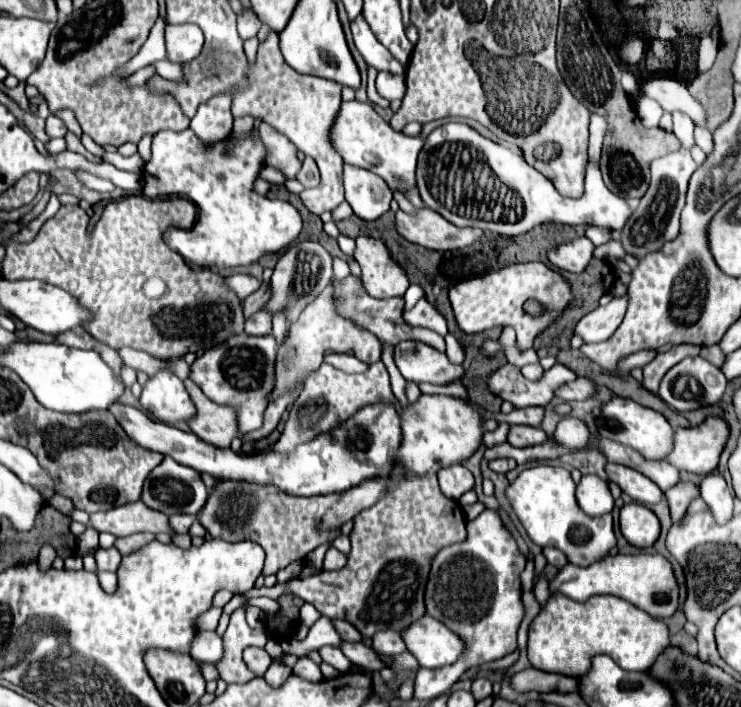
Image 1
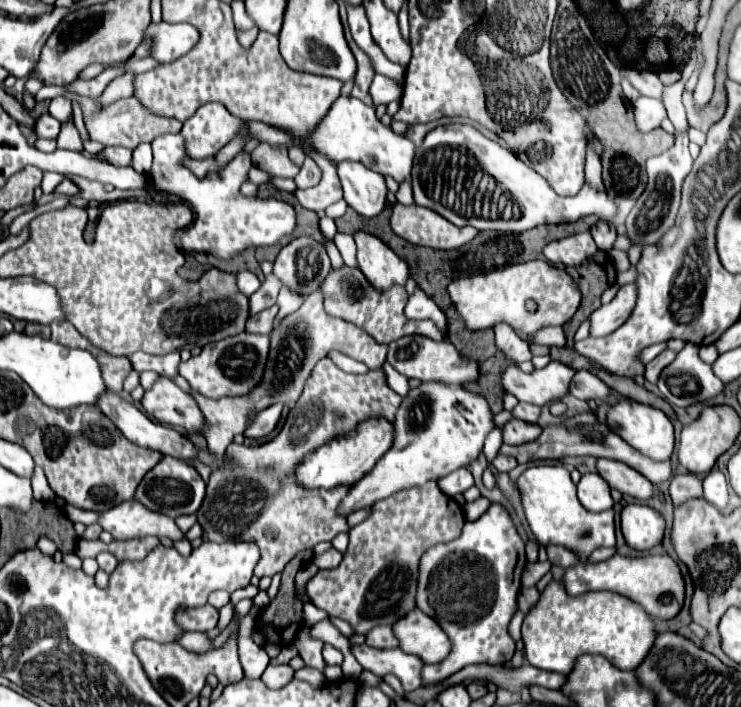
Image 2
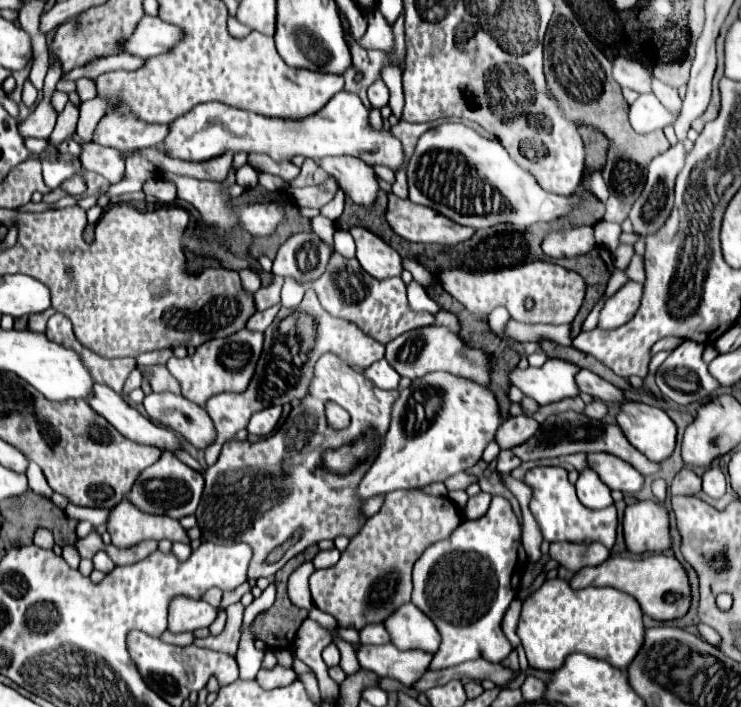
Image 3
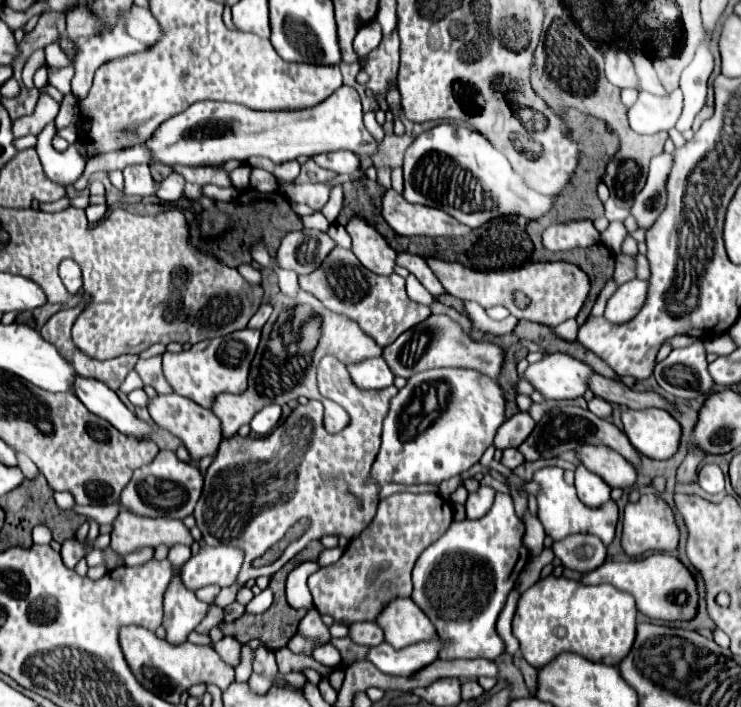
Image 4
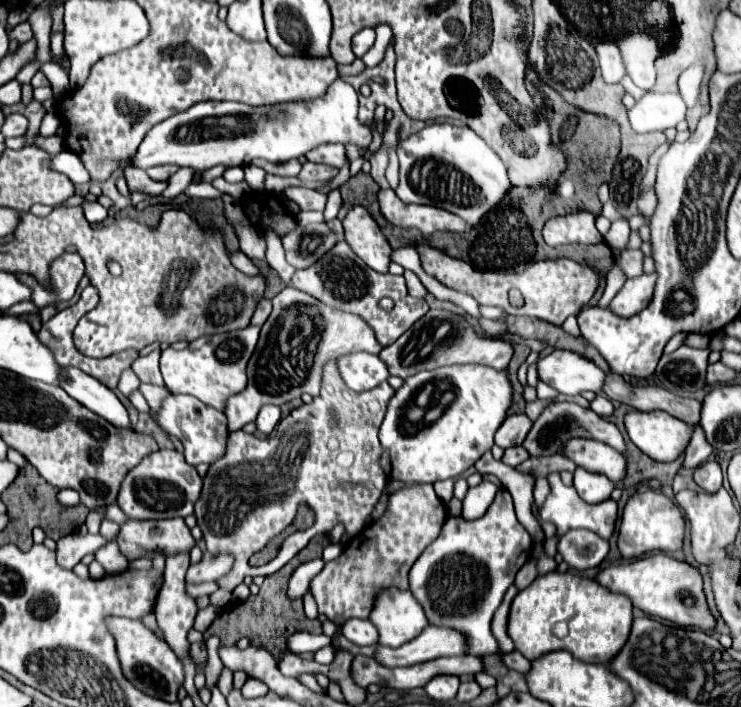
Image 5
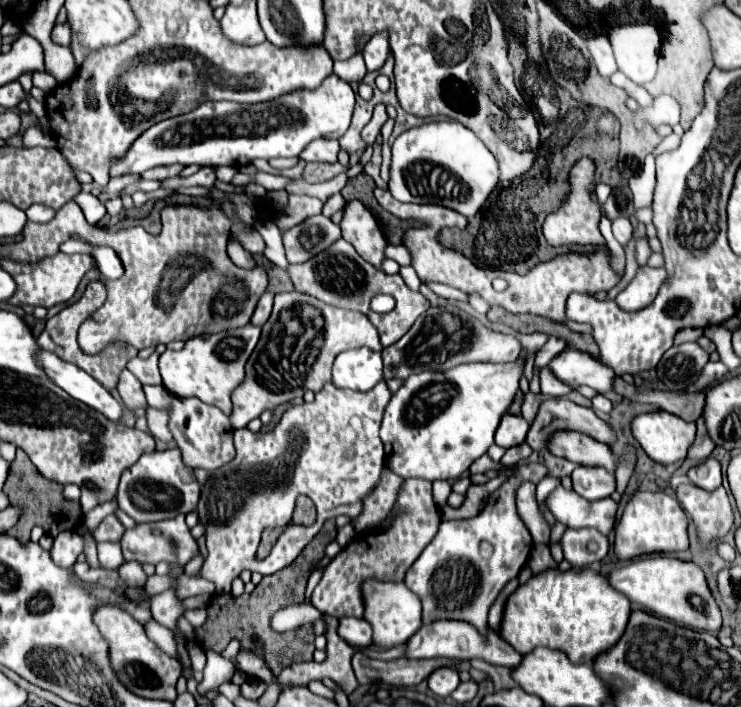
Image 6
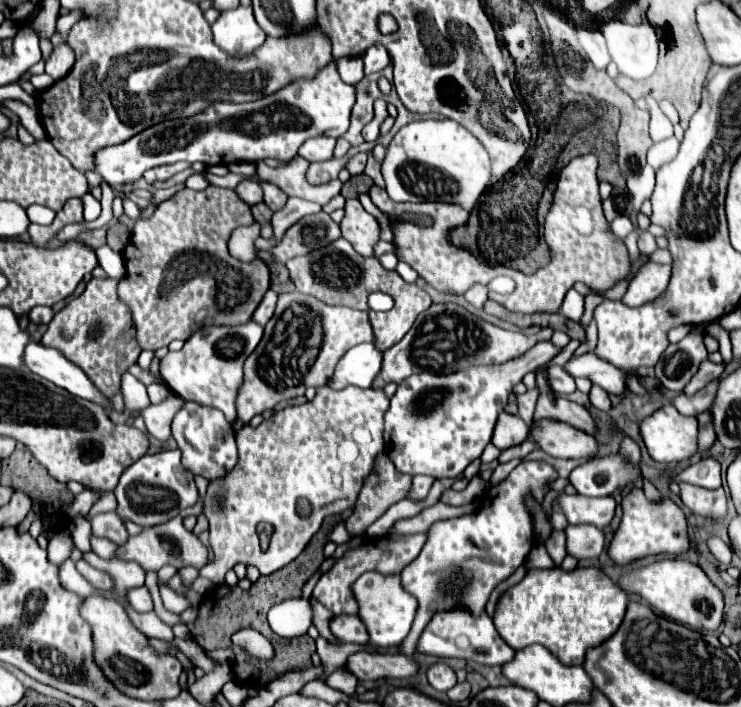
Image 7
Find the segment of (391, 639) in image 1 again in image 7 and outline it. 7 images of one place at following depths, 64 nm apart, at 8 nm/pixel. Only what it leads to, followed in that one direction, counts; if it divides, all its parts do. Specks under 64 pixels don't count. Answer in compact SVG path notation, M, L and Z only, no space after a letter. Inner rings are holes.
M334 616L330 630L338 642L368 644L366 626L358 616Z

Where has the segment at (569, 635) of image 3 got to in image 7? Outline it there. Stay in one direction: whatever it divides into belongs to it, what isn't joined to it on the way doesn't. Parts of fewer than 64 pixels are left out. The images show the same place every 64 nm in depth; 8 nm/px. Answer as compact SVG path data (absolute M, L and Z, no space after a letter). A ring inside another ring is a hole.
M550 568L550 570L528 570L522 582L508 588L496 604L494 610L494 626L498 634L514 648L526 648L530 644L542 644L556 656L562 664L568 666L580 666L584 664L584 654L588 648L598 646L606 638L610 638L618 626L622 624L624 612L628 606L628 594L614 584L600 568L576 568L572 572L564 572L562 568Z

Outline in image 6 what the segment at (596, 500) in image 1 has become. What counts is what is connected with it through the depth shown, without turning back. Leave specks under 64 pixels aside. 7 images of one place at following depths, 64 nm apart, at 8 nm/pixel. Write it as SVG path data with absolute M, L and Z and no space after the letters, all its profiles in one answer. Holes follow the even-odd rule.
M578 466L572 472L570 478L572 478L574 490L580 496L584 496L586 500L608 498L616 490L614 472L608 472L606 468L584 468L584 466Z

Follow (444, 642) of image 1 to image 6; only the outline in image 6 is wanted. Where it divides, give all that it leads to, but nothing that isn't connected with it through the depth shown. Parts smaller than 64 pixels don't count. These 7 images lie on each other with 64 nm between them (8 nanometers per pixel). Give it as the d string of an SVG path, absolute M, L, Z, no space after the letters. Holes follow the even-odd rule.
M364 580L364 620L374 630L374 644L380 648L392 648L406 642L418 628L420 620L420 600L414 592L410 592L404 584L392 584L382 580Z

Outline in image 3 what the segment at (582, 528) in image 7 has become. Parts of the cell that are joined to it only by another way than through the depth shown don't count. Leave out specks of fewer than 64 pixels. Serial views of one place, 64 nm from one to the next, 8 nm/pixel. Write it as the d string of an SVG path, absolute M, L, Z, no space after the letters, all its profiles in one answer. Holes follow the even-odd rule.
M556 542L550 544L550 558L560 562L560 566L578 572L584 566L598 566L608 560L610 550L602 544L572 544L572 542Z

